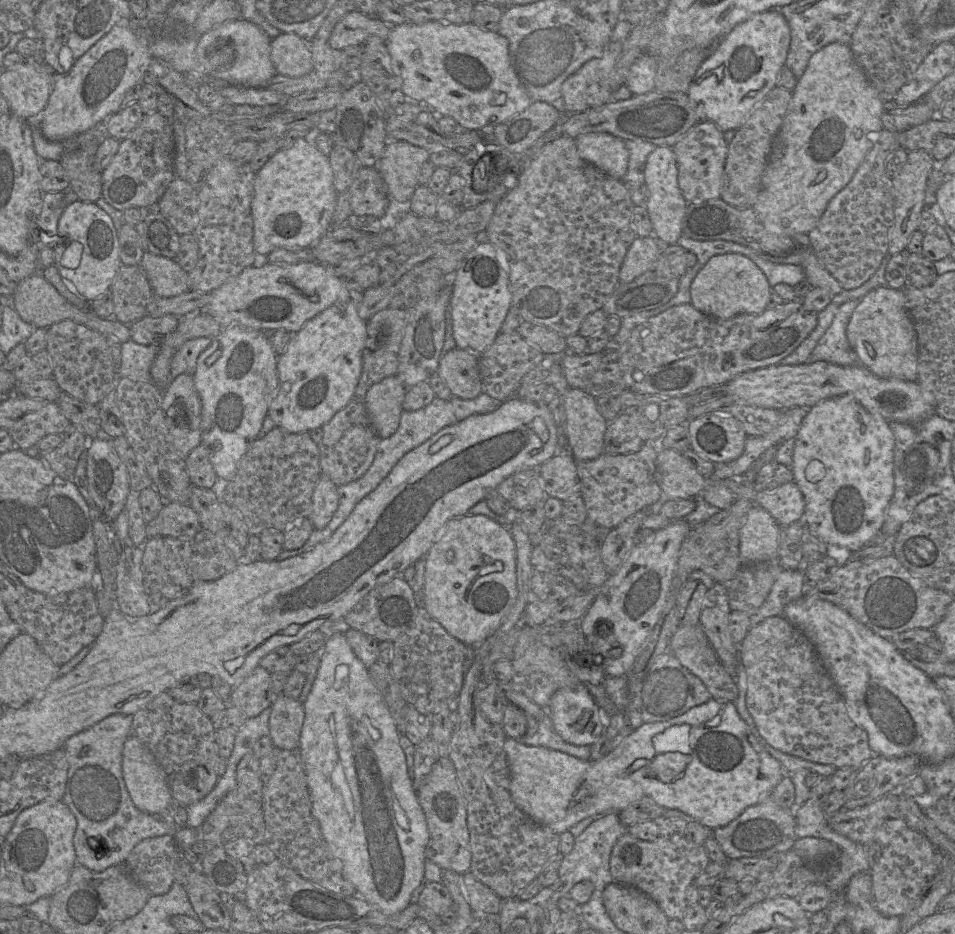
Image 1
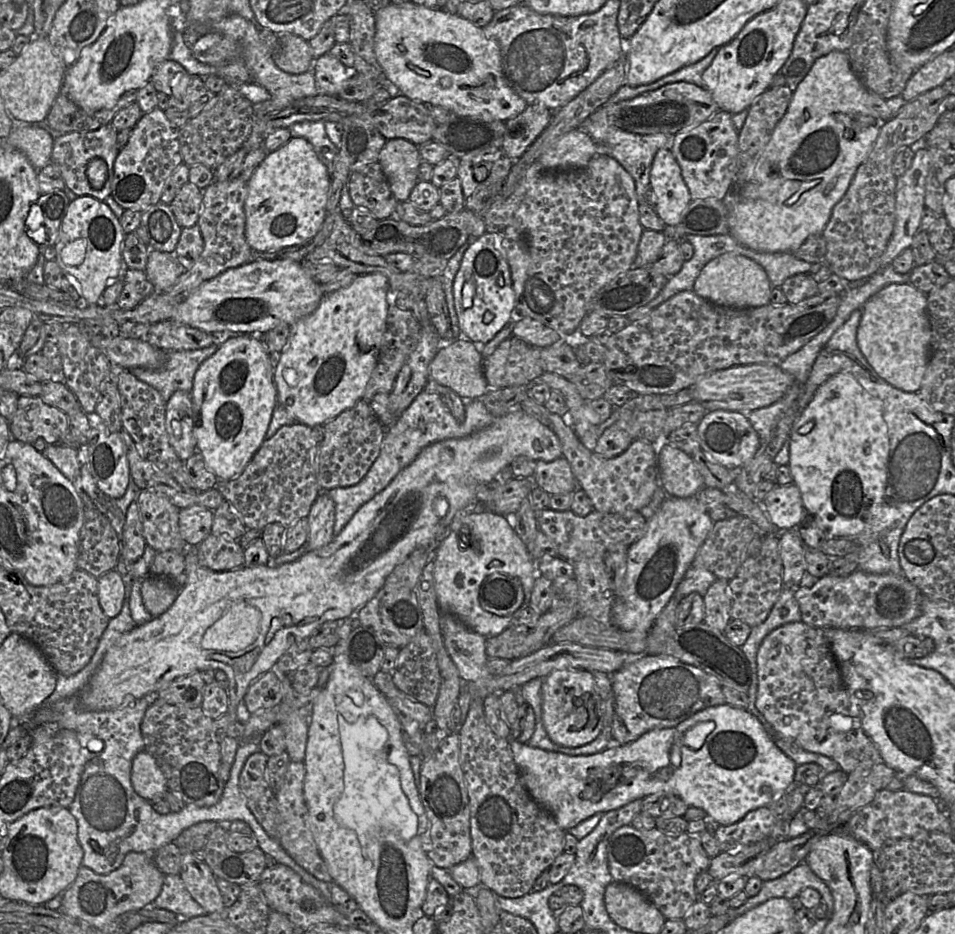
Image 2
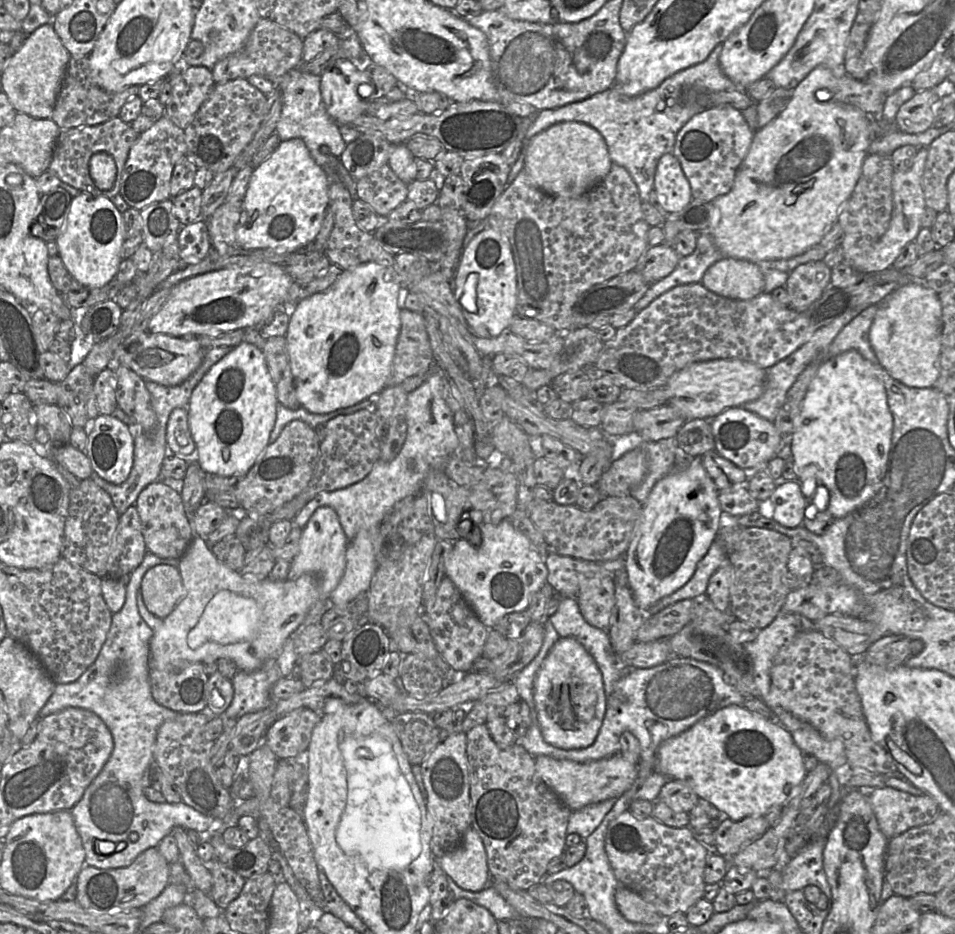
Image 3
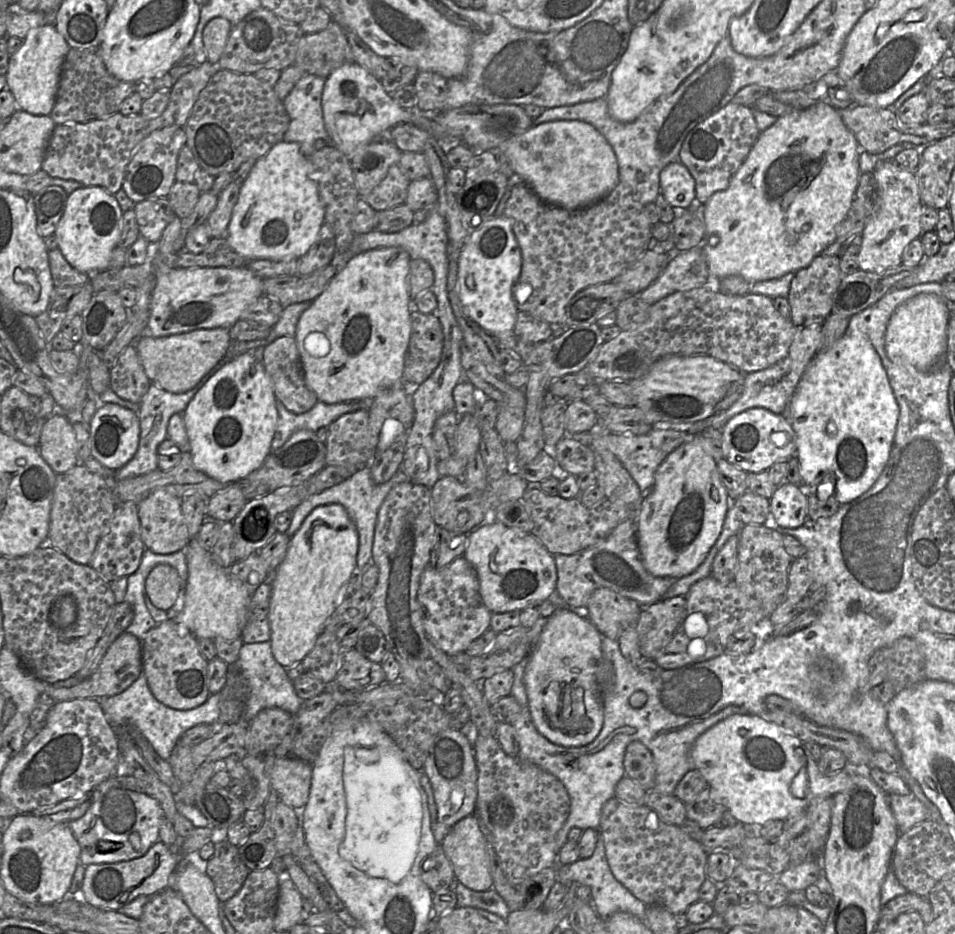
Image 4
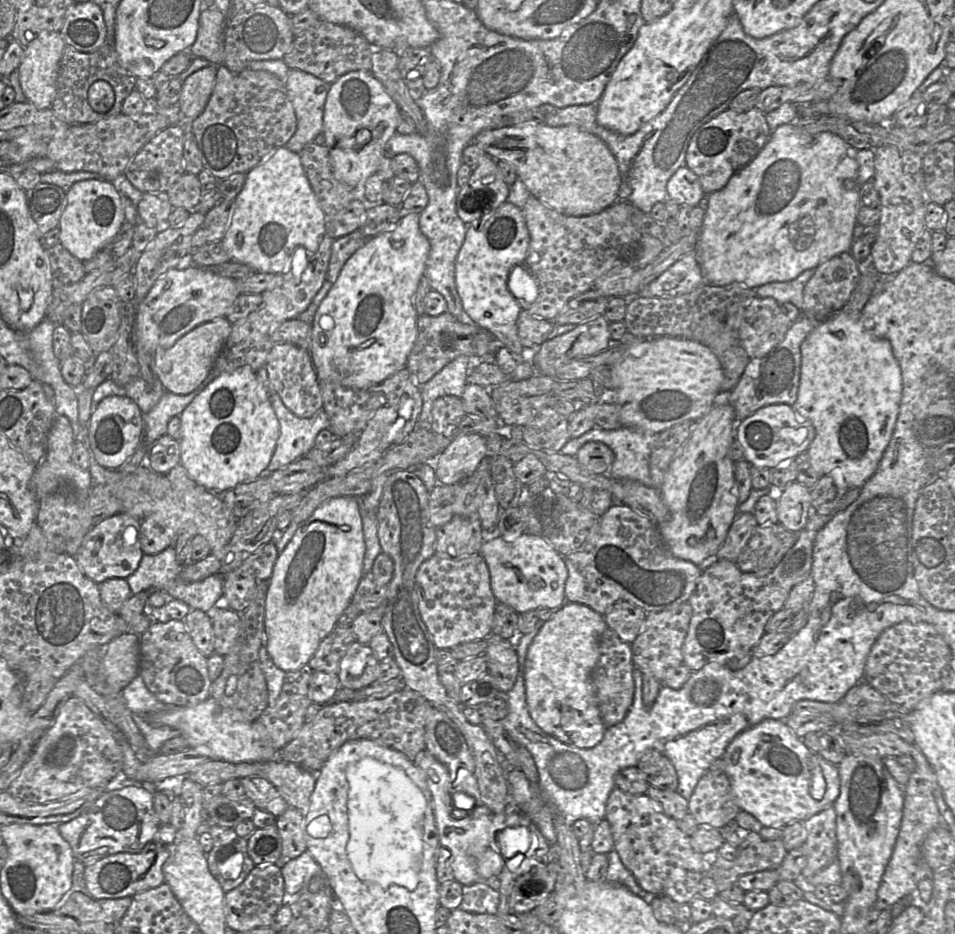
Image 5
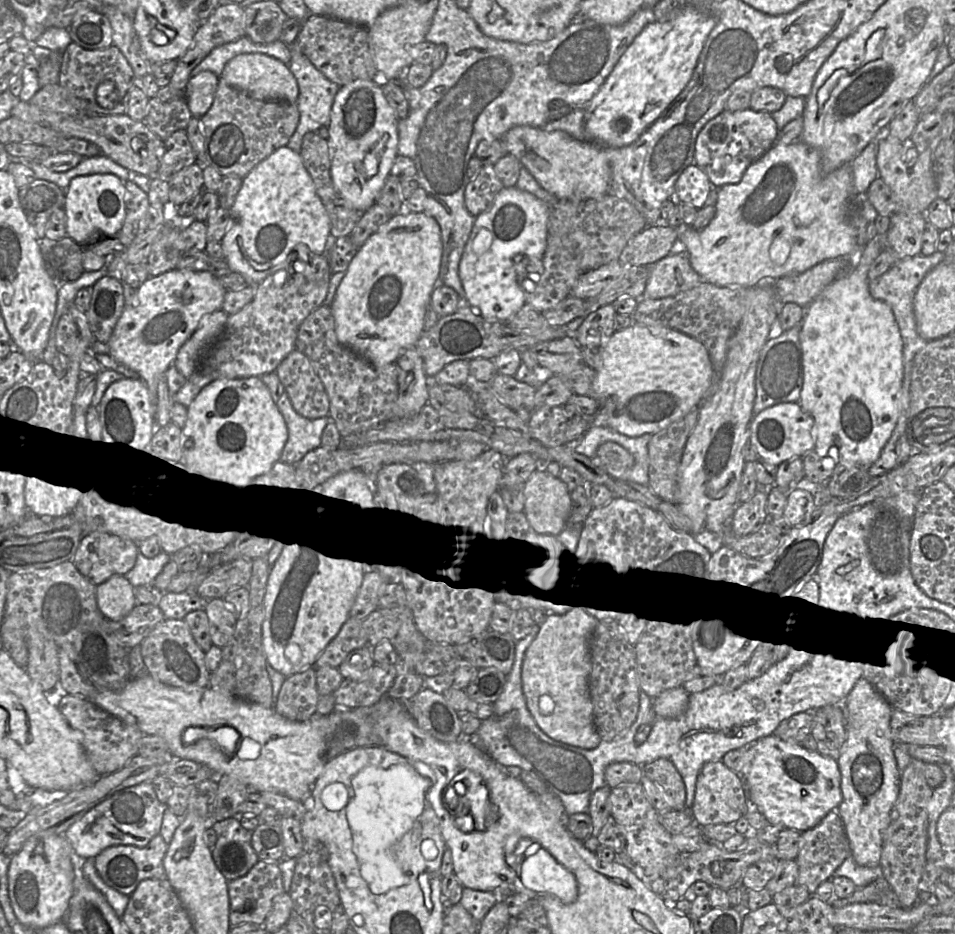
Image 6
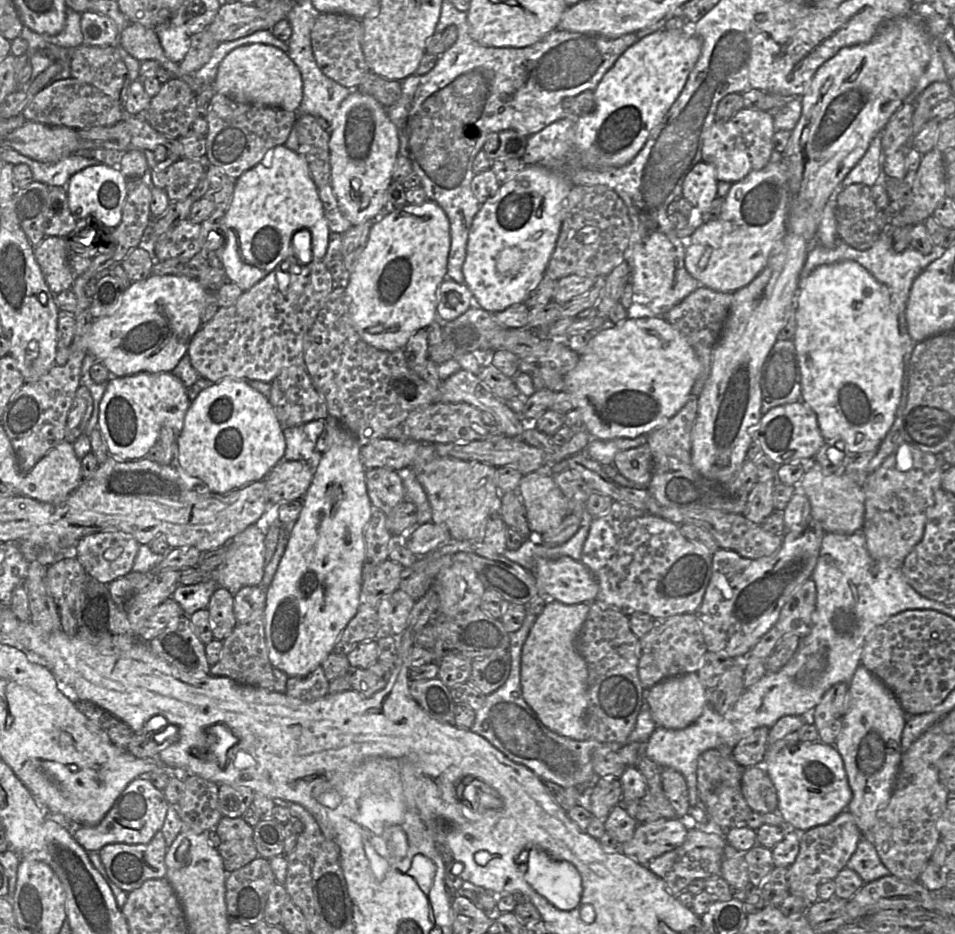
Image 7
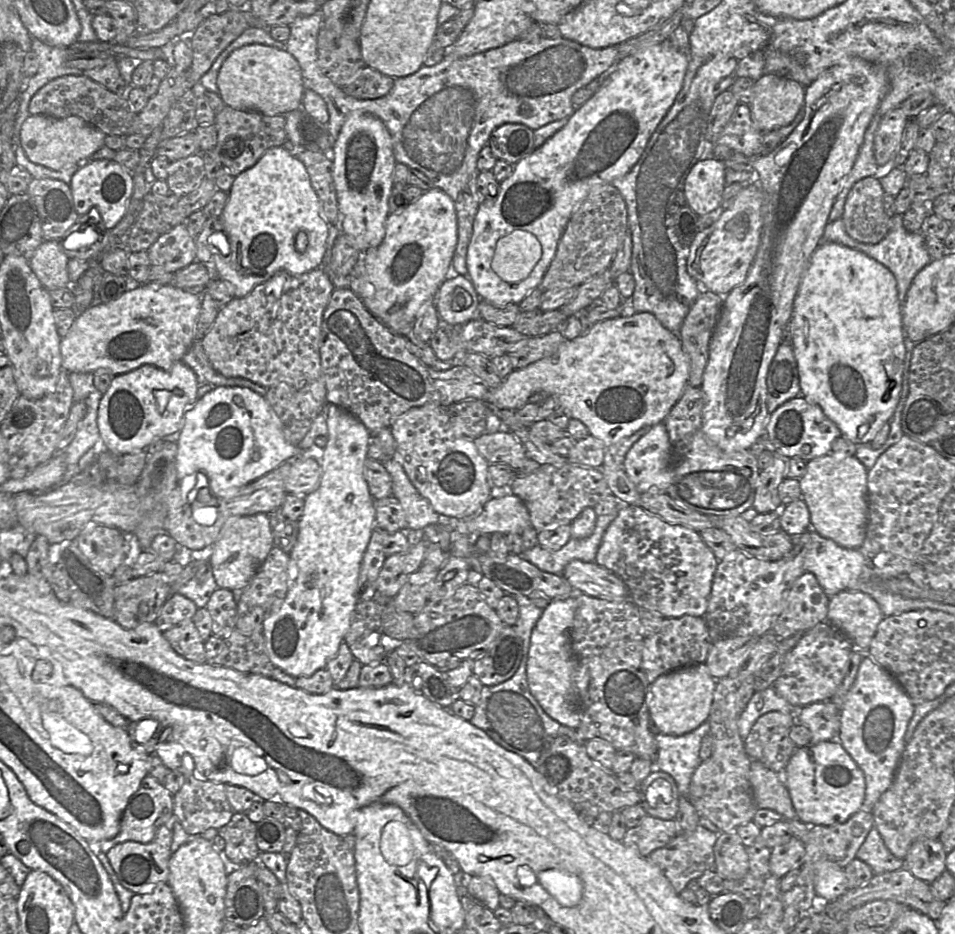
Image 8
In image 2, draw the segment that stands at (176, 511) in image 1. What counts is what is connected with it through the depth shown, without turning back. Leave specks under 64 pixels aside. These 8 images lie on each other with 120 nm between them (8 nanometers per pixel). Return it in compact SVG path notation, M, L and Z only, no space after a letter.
M202 506L180 509L179 529L188 547L196 547L210 534L214 510Z

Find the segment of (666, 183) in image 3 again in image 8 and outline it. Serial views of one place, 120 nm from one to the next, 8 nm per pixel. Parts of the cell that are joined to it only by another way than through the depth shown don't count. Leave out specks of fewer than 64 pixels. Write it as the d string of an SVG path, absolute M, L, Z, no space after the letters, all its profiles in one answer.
M711 156L701 158L690 171L684 185L688 206L699 216L721 207L726 184L726 165Z

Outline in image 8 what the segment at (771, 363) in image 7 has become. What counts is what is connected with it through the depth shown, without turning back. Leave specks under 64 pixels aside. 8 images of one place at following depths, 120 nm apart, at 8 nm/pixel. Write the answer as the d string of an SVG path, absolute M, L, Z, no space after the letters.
M784 344L778 350L767 373L767 410L773 413L779 406L801 396L798 365L792 344Z

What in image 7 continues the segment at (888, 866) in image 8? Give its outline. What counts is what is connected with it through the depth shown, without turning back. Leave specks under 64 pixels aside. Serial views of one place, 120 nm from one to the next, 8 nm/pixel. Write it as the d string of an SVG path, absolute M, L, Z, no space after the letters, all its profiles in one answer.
M861 838L845 868L857 872L864 883L890 875L890 871L880 860L874 844L866 838Z

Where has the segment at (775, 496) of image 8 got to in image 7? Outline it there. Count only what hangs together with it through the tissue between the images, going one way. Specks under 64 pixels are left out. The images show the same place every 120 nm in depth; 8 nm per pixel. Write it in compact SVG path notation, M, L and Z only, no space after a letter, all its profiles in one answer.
M776 478L758 481L748 496L743 516L749 521L762 524L774 511L773 490Z

